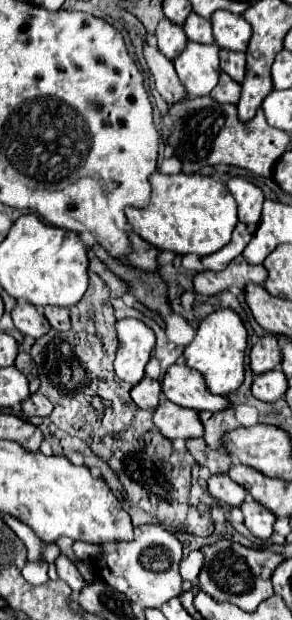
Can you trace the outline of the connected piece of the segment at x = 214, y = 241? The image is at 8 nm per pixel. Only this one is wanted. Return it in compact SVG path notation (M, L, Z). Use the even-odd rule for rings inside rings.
M150 175L152 195L146 209L128 207L126 217L130 229L160 251L172 251L176 255L196 253L200 257L220 251L238 223L234 197L220 181L206 175Z

